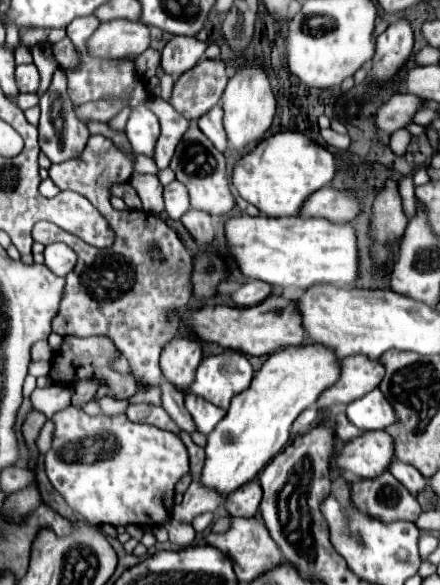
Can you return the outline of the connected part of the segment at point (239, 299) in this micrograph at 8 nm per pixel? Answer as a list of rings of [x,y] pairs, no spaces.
[[[249,281],[245,285],[241,285],[233,295],[231,301],[237,307],[253,307],[259,301],[263,301],[267,295],[271,293],[271,285],[263,283],[263,281]]]

